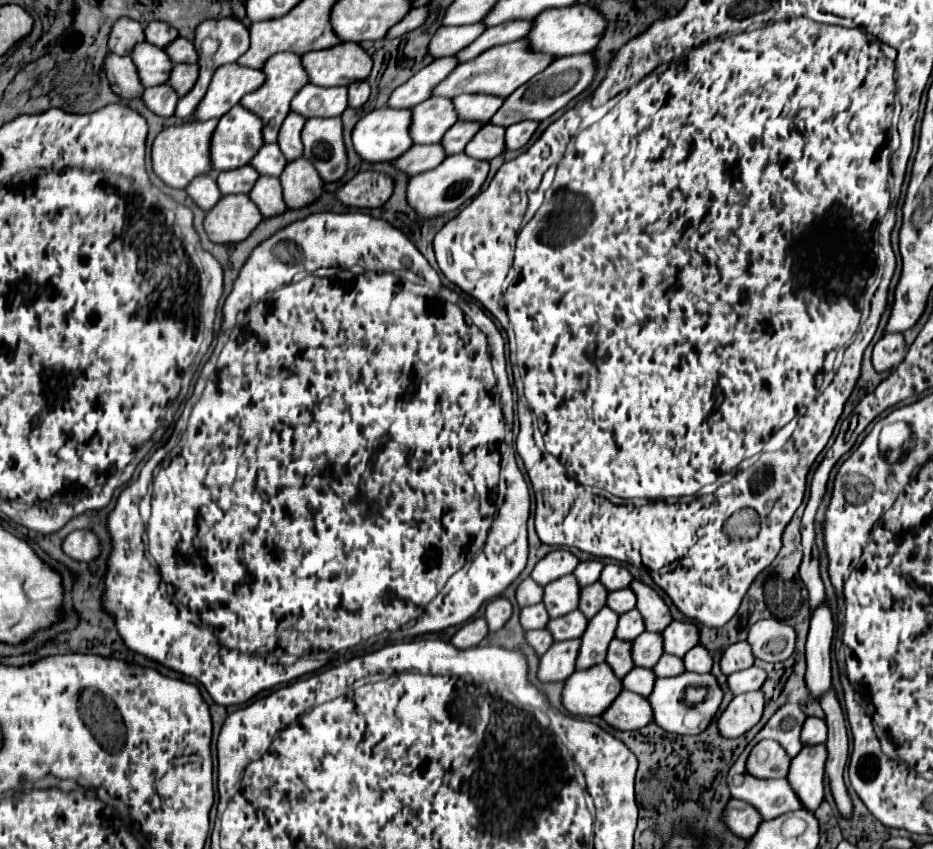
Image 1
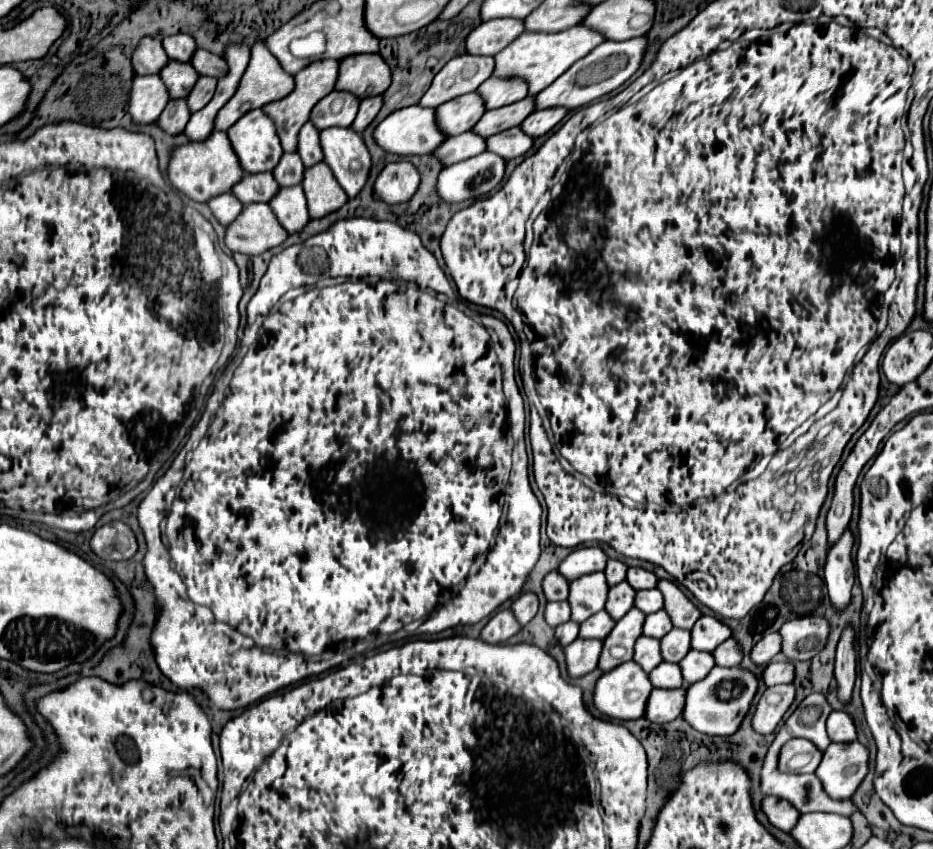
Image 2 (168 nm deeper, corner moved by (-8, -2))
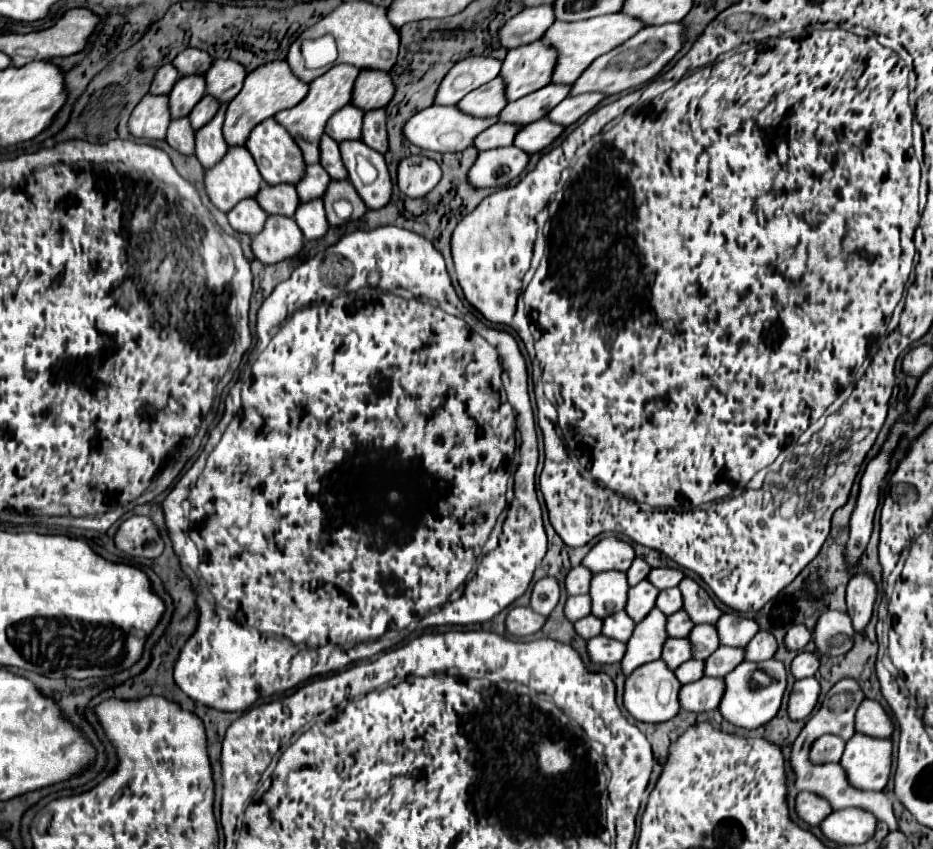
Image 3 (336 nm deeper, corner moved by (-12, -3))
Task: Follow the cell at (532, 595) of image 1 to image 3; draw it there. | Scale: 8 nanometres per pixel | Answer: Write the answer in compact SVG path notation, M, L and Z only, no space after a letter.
M584 566L572 568L566 578L564 578L564 588L568 596L578 596L578 594L588 594L588 582L592 578L592 572L586 570Z

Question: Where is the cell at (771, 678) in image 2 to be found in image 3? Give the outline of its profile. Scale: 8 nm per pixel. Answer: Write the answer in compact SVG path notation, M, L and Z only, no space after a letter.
M800 652L800 654L792 660L792 664L788 666L790 676L796 678L796 680L814 676L816 670L818 670L818 654L816 654L816 652Z

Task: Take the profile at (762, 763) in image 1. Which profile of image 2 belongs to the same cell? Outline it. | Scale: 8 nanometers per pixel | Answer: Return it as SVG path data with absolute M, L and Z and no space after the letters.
M792 739L780 753L780 771L812 773L822 761L822 751L808 739Z

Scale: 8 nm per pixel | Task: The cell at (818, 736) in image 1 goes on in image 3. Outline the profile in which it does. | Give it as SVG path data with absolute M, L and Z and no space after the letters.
M864 700L856 710L856 732L870 738L888 738L894 730L890 714L874 700Z

